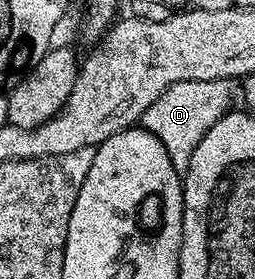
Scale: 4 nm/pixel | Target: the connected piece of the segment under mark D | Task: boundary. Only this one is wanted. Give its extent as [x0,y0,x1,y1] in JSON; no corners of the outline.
[141,78,234,174]

